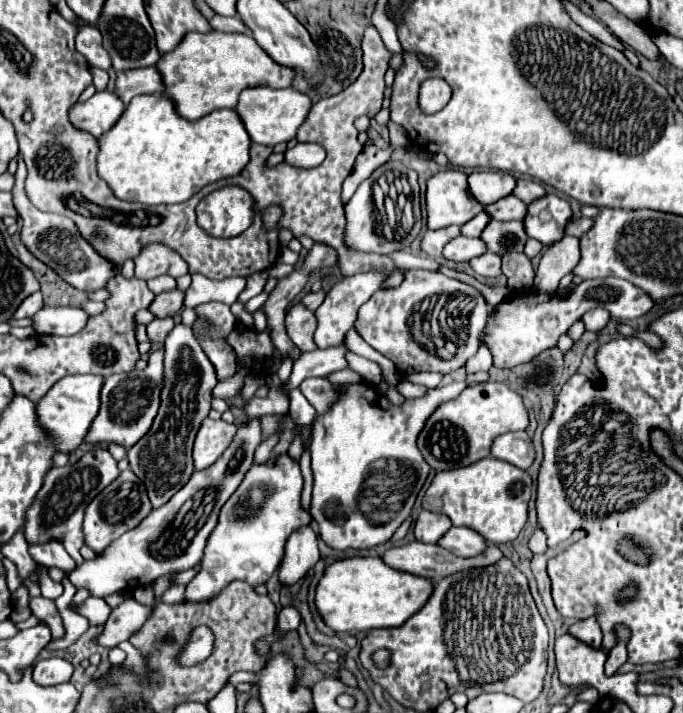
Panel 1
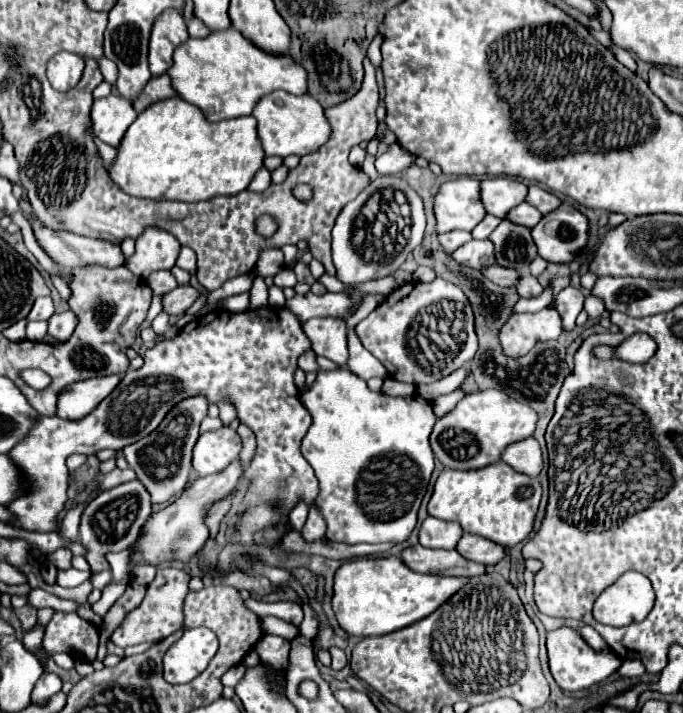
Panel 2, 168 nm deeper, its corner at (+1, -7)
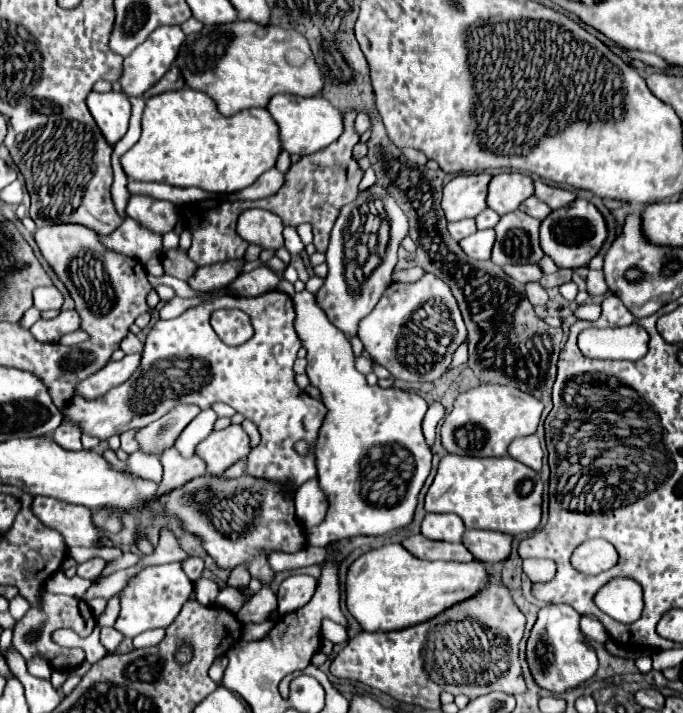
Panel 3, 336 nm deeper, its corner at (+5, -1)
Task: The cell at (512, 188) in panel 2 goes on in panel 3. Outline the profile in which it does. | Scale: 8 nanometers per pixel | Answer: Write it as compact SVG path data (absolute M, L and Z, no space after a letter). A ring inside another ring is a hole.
M502 172L496 174L488 184L488 206L502 214L514 212L522 200L534 194L530 174L522 172Z

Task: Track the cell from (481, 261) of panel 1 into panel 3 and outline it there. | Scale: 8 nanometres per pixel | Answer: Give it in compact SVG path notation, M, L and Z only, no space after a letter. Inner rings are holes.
M516 264L516 266L504 266L504 274L512 276L514 280L526 284L526 282L538 282L542 278L542 270L536 264Z

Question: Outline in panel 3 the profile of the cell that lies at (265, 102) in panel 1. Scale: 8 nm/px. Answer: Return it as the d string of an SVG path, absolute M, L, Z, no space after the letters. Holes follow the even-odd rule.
M276 94L268 102L266 110L280 126L280 144L282 144L282 150L286 150L288 154L300 154L300 156L314 154L316 150L322 150L328 144L332 144L344 130L340 110L336 110L322 96L300 98L292 94Z

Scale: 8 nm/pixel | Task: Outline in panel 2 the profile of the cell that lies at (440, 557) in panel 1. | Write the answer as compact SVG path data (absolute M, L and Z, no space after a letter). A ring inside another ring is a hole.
M416 544L402 550L402 560L414 572L424 574L448 574L460 578L474 578L484 574L484 564L470 562L456 550L432 550Z

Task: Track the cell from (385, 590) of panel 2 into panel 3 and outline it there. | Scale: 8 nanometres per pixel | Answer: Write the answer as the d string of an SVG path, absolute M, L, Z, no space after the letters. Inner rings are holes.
M386 544L382 548L370 550L362 554L358 560L354 560L346 572L346 606L350 614L358 620L362 630L374 632L374 630L402 630L414 624L420 624L424 620L430 620L432 616L440 614L442 610L474 596L484 588L486 570L480 562L428 562L414 558L408 554L402 544Z

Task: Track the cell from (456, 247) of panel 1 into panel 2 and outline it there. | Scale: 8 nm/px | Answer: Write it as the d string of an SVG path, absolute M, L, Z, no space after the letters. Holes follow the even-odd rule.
M470 240L464 246L460 246L452 256L456 256L456 260L462 266L482 270L492 266L490 258L494 262L494 244L490 240Z

